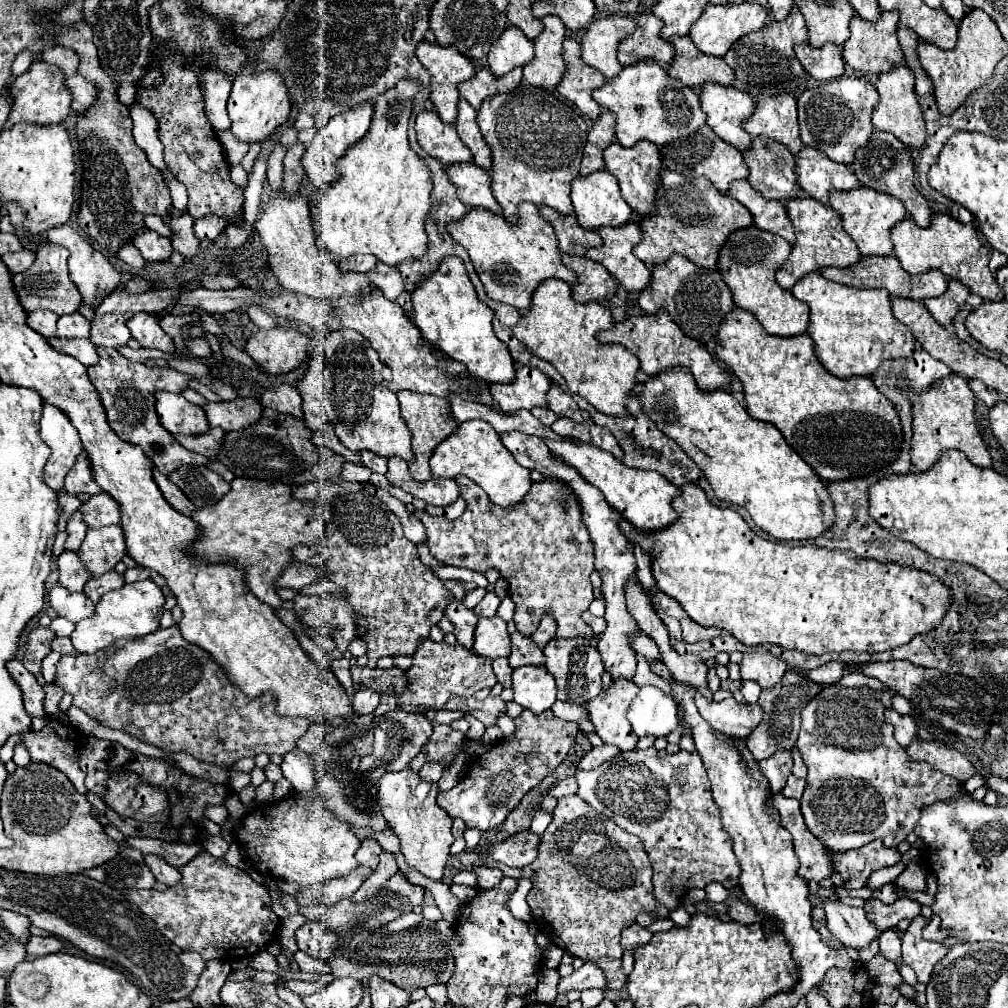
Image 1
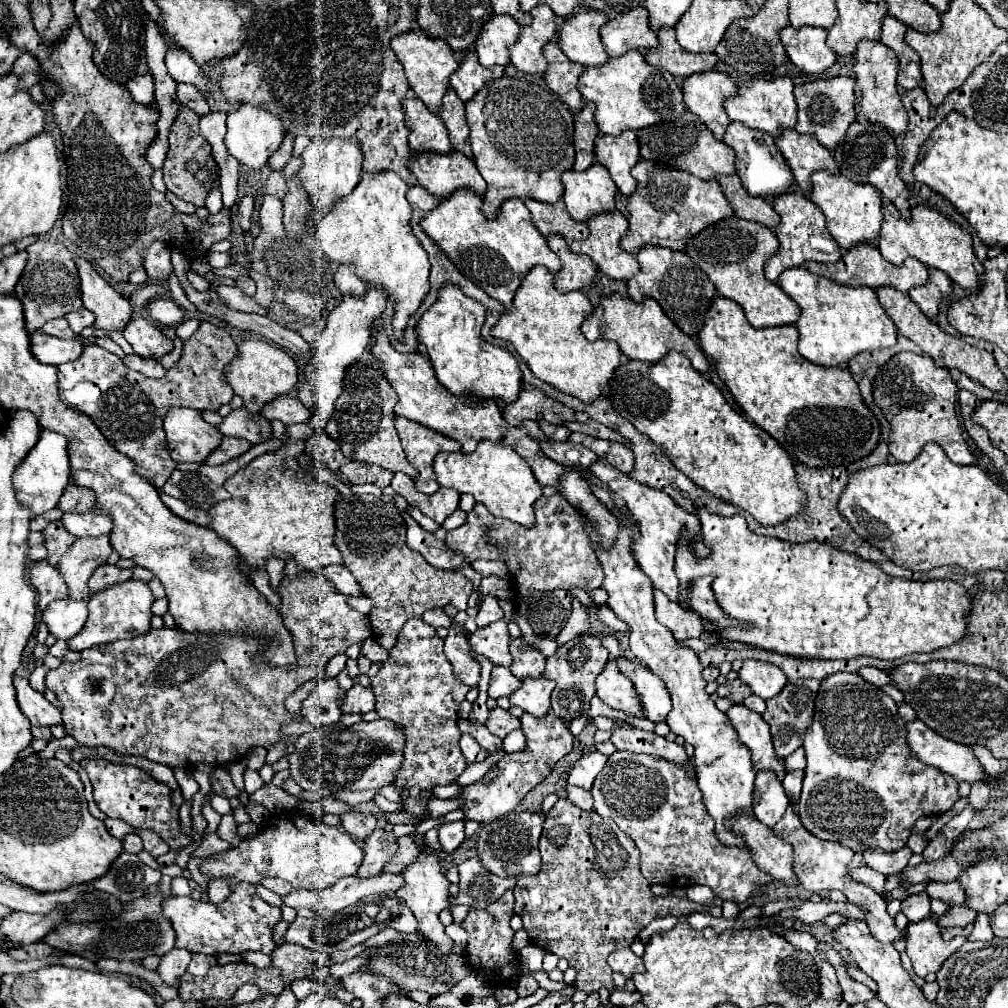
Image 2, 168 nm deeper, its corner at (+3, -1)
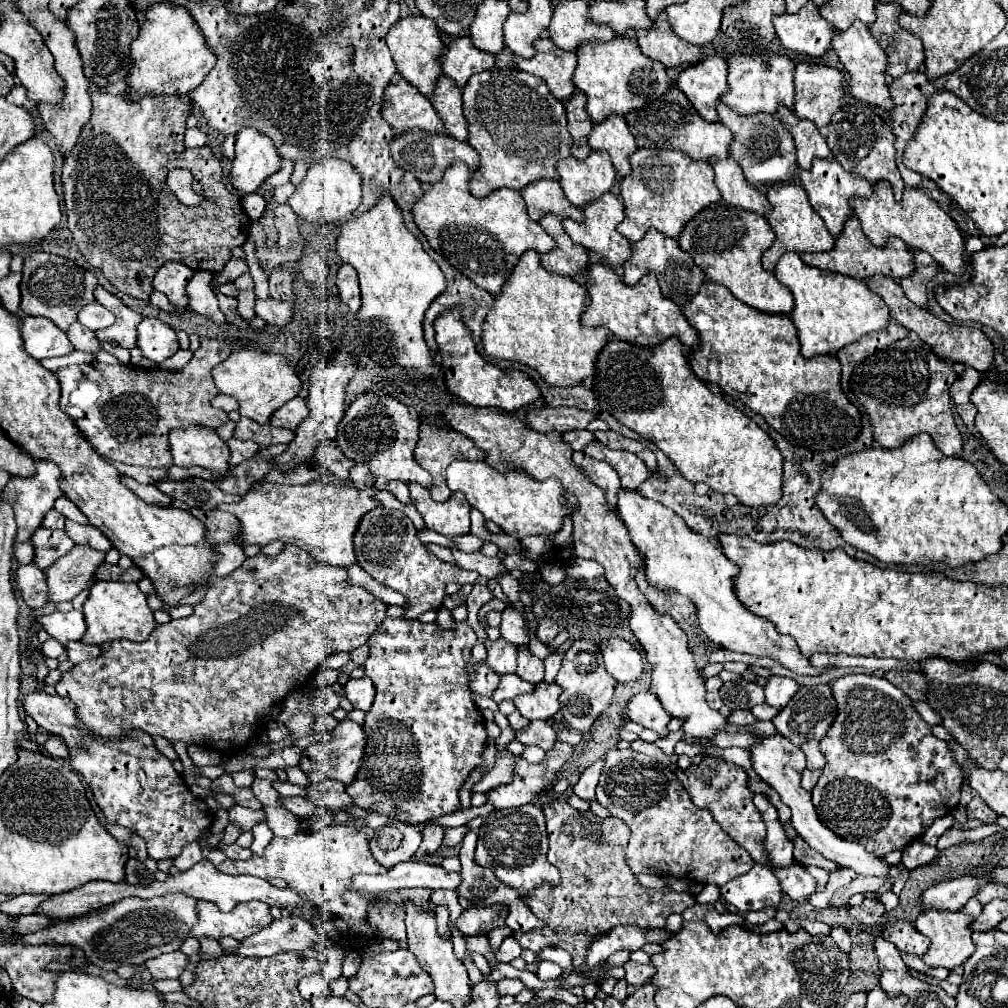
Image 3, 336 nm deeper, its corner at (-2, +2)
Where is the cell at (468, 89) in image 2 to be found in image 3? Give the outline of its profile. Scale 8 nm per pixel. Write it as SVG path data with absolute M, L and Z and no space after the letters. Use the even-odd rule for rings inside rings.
M461 36L449 42L449 50L443 60L443 72L451 80L455 80L457 88L465 88L467 80L483 70L491 70L495 66L495 56L477 50L469 36Z

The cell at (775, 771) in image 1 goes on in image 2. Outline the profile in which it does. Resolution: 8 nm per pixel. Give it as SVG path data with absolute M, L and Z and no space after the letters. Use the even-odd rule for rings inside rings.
M770 771L756 773L752 797L752 811L756 819L768 827L774 827L788 809L788 797L784 793L784 787Z

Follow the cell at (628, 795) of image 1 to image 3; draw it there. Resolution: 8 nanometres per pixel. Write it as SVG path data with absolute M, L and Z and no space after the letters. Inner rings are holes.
M617 748L609 750L597 784L597 802L605 806L611 816L621 818L629 826L631 840L625 858L635 874L681 876L703 886L723 886L755 864L753 858L721 830L711 812L691 802L689 792L685 792L675 772L649 760L645 754Z

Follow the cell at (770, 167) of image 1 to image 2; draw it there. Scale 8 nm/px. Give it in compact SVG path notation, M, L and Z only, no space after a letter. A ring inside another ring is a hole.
M730 123L724 133L724 143L736 151L736 173L742 181L742 187L750 195L776 197L776 195L786 193L792 187L794 175L792 175L784 155L780 153L780 149L774 145L772 135L768 135L760 129L744 127L742 123Z

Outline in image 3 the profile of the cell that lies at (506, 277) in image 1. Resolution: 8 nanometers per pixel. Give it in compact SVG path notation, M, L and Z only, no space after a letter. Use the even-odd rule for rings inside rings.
M453 162L451 168L447 168L441 182L431 186L431 190L427 190L423 194L423 198L415 202L413 220L419 226L419 230L427 236L427 240L435 252L443 254L451 266L455 266L459 272L463 272L467 278L471 278L479 288L485 288L489 294L499 296L501 288L505 286L505 282L511 276L513 268L517 266L519 258L527 250L547 254L555 248L555 240L549 234L545 234L537 222L529 220L529 214L525 212L525 200L521 200L521 192L501 188L501 190L485 196L483 200L477 200L469 192L469 182L471 182L471 170L463 162Z

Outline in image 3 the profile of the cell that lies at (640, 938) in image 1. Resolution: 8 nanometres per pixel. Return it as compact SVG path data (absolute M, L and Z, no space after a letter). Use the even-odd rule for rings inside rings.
M633 960L625 962L625 980L631 984L631 986L641 986L645 984L653 974L655 974L655 968L653 964L637 964Z

